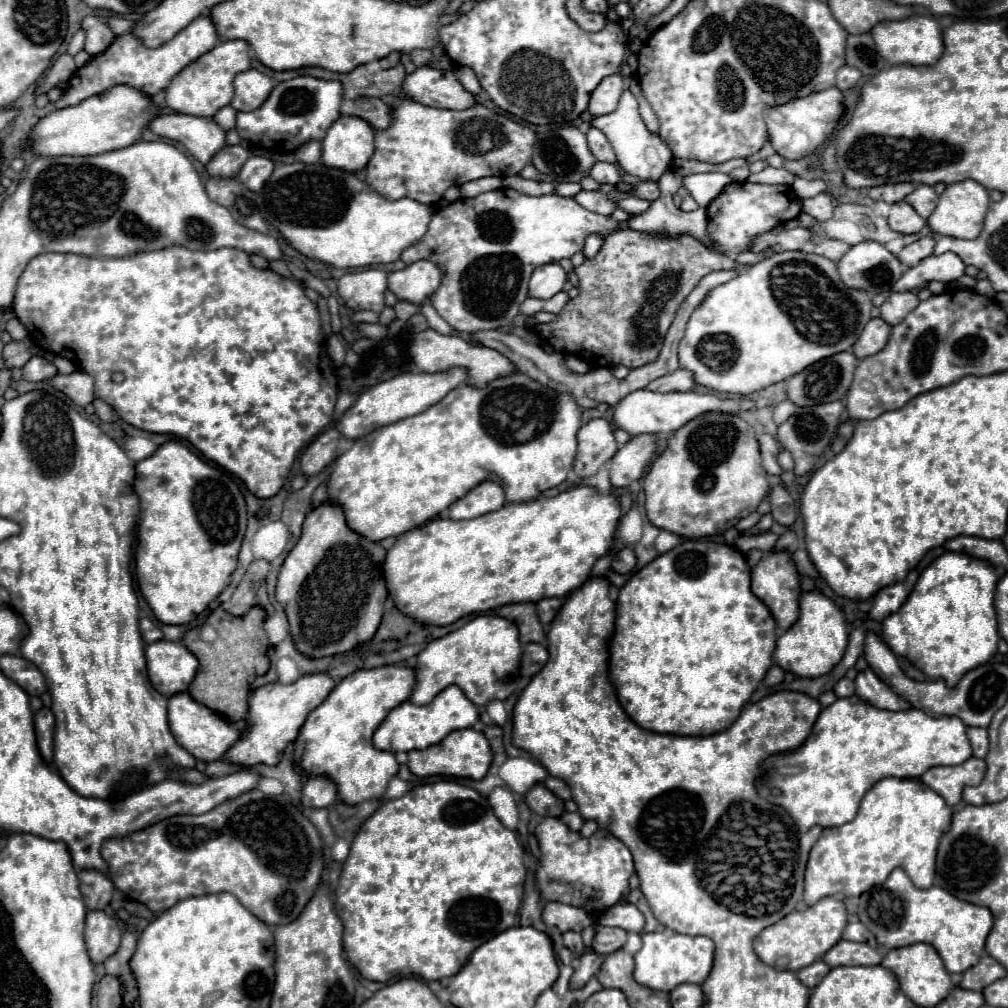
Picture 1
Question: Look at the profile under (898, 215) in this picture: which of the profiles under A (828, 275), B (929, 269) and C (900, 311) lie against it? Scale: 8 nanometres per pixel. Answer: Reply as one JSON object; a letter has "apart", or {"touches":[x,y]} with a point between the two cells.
{"A":"apart","B":"apart","C":"apart"}

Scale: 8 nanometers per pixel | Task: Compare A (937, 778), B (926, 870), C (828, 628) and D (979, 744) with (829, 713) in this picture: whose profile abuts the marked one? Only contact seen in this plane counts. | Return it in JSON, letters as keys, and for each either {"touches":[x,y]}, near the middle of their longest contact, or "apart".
{"A":{"touches":[945,765]},"B":{"touches":[865,793]},"C":"apart","D":{"touches":[969,741]}}

